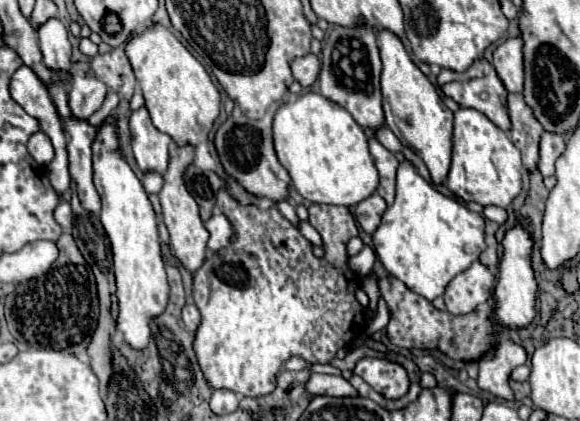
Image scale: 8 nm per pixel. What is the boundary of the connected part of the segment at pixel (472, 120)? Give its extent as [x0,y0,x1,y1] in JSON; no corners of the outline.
[446,107,522,207]

